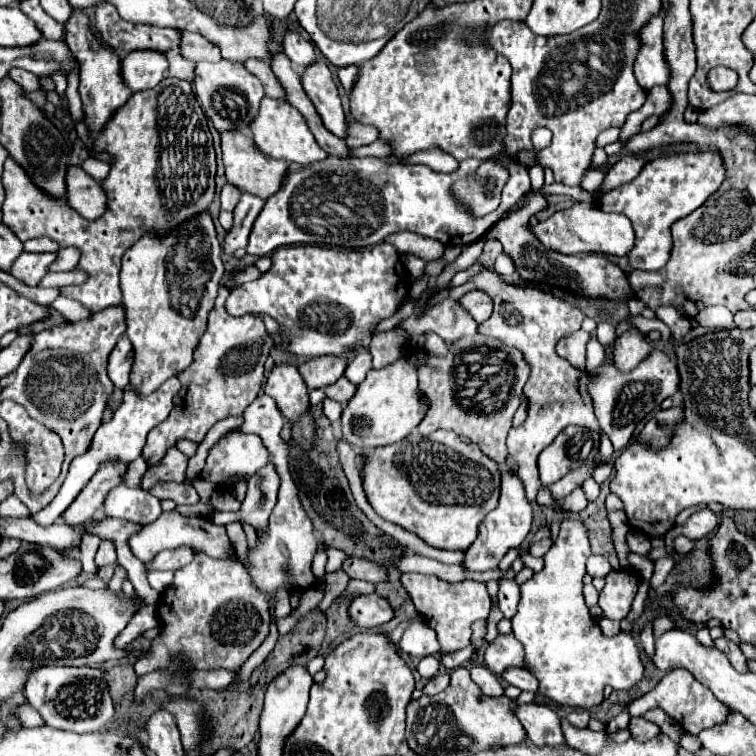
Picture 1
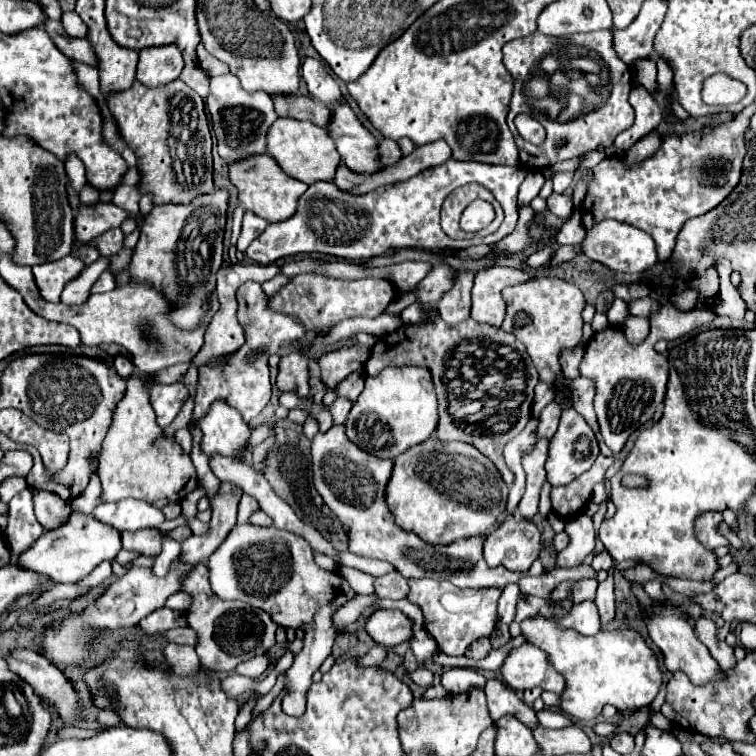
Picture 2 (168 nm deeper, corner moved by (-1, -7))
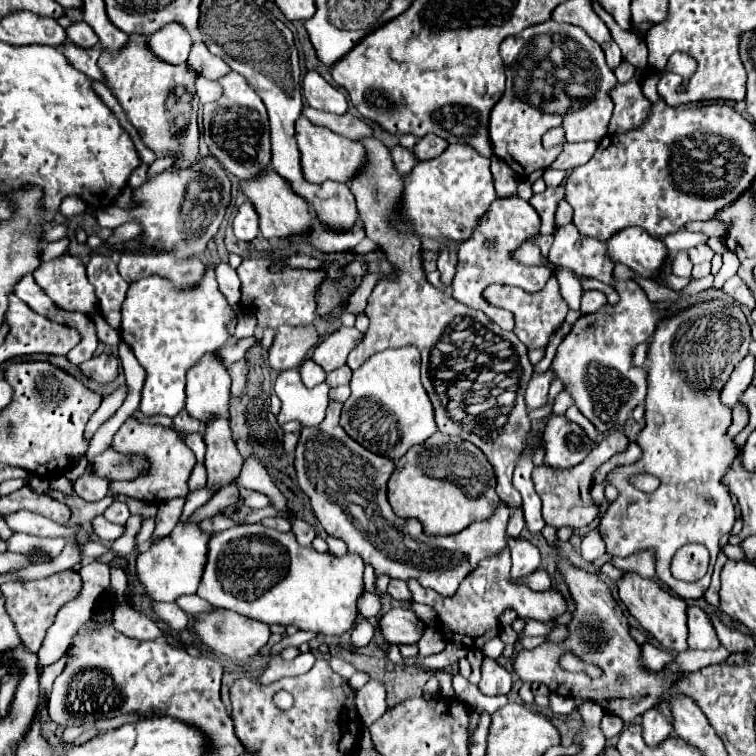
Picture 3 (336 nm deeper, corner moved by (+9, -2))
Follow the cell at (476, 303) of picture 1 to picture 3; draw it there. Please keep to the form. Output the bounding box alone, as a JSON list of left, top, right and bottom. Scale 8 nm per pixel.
[451,196,553,330]

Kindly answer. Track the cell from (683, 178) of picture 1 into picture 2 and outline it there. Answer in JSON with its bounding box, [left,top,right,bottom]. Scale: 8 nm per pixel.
[581,103,755,261]

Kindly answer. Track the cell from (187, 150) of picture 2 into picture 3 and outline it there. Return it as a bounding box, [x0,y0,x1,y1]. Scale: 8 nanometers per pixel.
[99,36,199,168]

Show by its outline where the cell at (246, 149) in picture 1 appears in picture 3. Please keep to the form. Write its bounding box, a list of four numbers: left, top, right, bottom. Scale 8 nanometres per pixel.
[241,170,313,240]

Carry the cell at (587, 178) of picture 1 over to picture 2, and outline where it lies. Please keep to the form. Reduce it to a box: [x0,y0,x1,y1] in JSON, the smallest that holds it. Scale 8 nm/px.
[633,59,659,95]

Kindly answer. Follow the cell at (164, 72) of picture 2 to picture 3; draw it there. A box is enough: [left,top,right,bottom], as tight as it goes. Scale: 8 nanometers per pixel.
[149,24,193,64]

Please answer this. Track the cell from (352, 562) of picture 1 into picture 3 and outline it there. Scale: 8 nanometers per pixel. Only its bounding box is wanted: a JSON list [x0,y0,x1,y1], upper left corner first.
[387,580,411,602]

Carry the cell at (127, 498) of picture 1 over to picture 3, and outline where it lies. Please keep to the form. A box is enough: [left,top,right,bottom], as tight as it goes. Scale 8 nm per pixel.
[105,500,131,524]

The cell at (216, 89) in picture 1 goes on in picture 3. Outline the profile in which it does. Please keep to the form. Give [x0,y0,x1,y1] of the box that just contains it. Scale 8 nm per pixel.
[203,72,271,180]

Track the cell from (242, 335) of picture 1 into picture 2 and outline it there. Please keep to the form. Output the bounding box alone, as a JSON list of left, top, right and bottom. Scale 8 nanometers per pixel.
[193,281,305,421]

